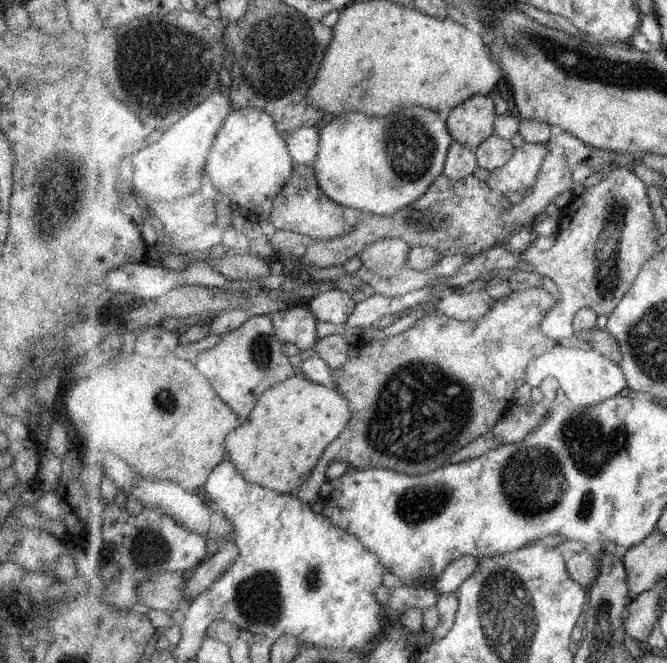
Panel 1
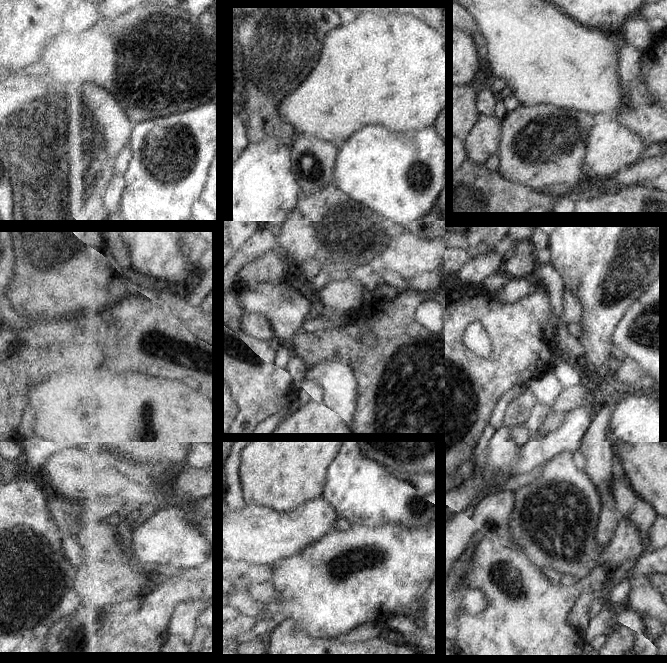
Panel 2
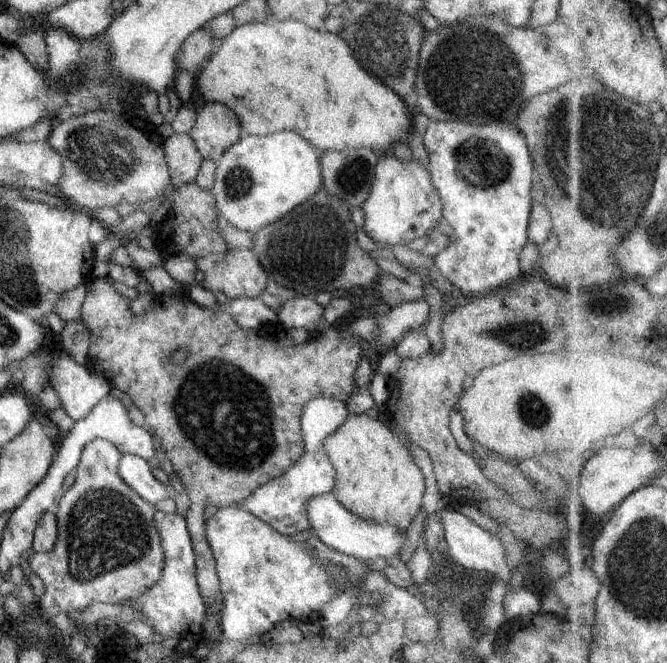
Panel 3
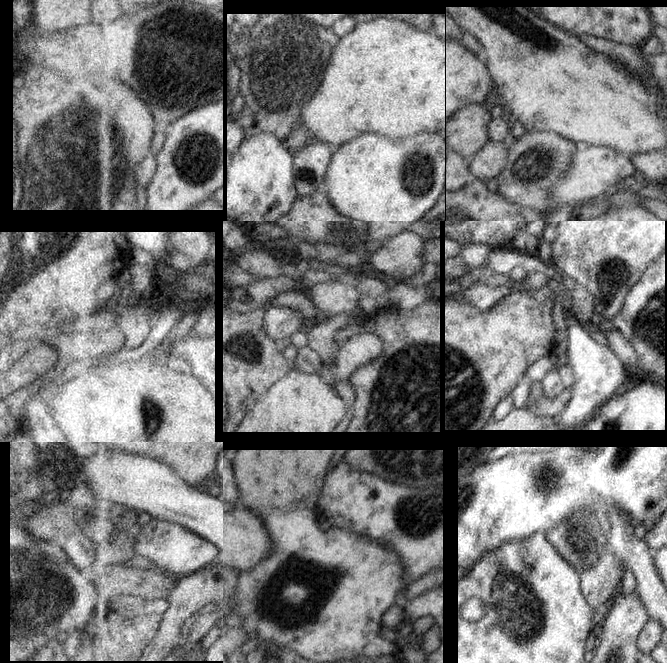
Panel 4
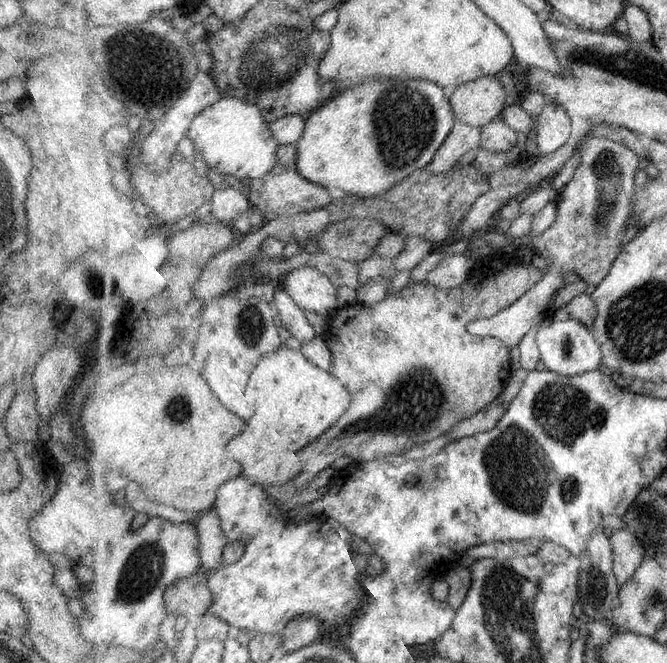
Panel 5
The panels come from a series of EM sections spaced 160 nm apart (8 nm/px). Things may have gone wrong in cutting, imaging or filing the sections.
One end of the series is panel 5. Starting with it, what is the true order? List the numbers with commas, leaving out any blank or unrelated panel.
5, 1, 4, 2, 3

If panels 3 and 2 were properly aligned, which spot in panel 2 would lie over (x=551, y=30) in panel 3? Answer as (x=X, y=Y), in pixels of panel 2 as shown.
(x=98, y=21)

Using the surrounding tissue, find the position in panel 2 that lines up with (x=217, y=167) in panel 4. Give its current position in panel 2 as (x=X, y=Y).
(x=188, y=170)

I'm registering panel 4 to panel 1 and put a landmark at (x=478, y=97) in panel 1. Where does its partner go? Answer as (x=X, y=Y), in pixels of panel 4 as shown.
(x=479, y=103)

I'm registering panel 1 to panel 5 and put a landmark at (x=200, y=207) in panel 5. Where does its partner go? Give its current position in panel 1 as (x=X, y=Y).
(x=211, y=223)

